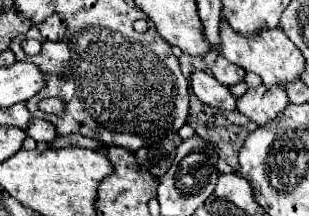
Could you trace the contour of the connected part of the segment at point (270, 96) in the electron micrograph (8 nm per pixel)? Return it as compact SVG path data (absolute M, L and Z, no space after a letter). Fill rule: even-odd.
M260 85L256 89L248 89L242 97L236 99L238 111L258 125L264 125L270 119L276 119L286 105L288 105L288 97L282 87Z

